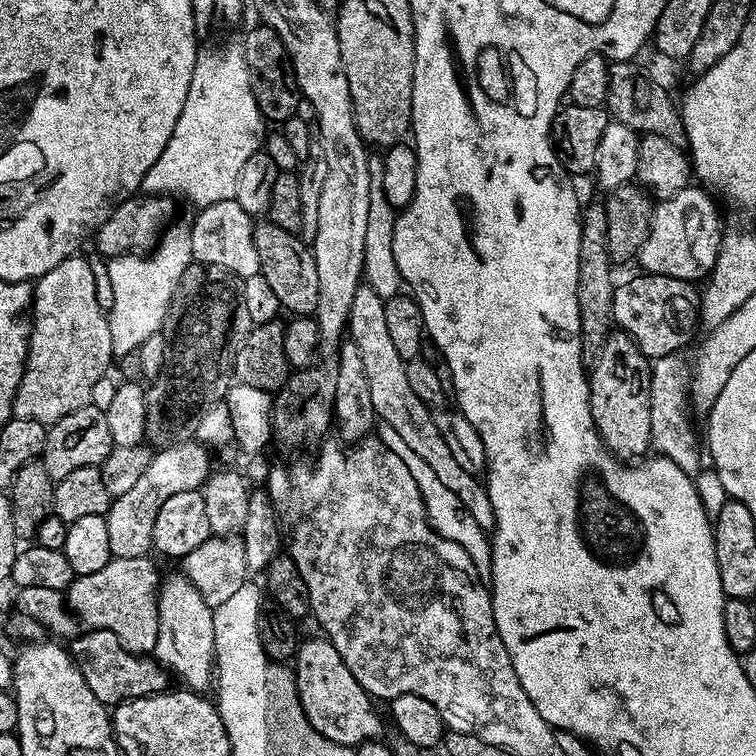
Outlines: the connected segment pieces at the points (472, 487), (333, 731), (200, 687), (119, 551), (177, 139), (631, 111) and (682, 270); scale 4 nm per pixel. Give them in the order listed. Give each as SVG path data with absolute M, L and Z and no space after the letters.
M361 282L354 294L354 303L350 306L347 331L361 354L362 366L370 386L370 399L374 402L377 417L383 423L394 426L394 434L399 434L406 441L406 446L410 446L410 450L414 450L418 458L429 464L430 470L434 470L434 475L453 494L458 494L462 506L470 510L470 518L474 518L478 526L491 530L496 526L496 519L487 487L482 483L480 476L470 474L470 470L462 470L462 465L454 459L450 446L446 446L438 430L435 415L425 406L422 398L414 394L414 389L406 378L406 362L402 354L398 354L390 338L384 302L382 298L378 298L378 294L374 294L374 290L370 290L368 284Z
M326 638L319 639L308 640L305 644L303 641L297 647L294 657L298 698L310 726L314 726L318 734L330 738L330 742L349 746L377 739L384 724L376 713L377 705L373 697L356 681L354 674L350 674L346 662L342 662L338 650L334 650L330 641Z
M177 574L177 576L168 576L165 575L160 582L160 590L156 593L156 605L158 606L158 638L156 639L156 645L154 646L154 650L151 655L154 657L157 664L161 664L165 670L167 670L173 677L176 676L181 680L183 687L185 689L191 690L197 694L204 694L213 687L214 684L214 657L216 656L216 647L214 646L214 618L212 617L212 613L214 611L210 605L205 602L202 598L202 594L192 583L188 581L188 577L183 574Z
M199 442L175 444L169 448L159 449L153 455L150 466L142 470L142 478L126 494L115 497L108 508L106 526L110 534L110 550L115 558L138 558L148 556L153 551L152 535L154 518L158 510L173 494L194 492L204 486L214 466L208 461L209 449Z
M239 43L224 44L221 48L201 47L196 53L190 90L186 94L186 102L182 105L182 114L178 114L174 134L170 134L166 150L158 154L158 162L154 162L150 170L146 170L143 191L148 194L181 192L196 210L210 206L214 202L235 200L238 174L242 174L242 166L246 166L246 161L255 152L261 151L265 143L264 127L264 115L258 110L258 102L254 102L254 90L250 90L250 70L246 70L243 47Z
M632 62L613 63L608 69L610 74L610 86L608 87L608 103L607 111L610 113L611 119L623 126L628 126L630 130L649 136L650 134L658 134L658 138L666 138L666 142L670 142L674 146L687 149L688 139L686 138L686 130L684 129L684 119L680 117L680 110L677 101L672 101L672 96L659 84L656 80L651 80L646 73Z
M689 186L670 198L659 201L652 209L650 234L638 257L645 273L700 282L710 275L722 239L720 216L709 193L703 187Z

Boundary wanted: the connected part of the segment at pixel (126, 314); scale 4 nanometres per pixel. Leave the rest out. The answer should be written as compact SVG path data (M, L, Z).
M169 223L168 227L164 229L151 254L113 256L107 261L106 267L109 272L110 285L114 290L113 308L106 312L110 326L110 346L113 357L119 358L137 351L146 342L146 338L150 338L151 335L161 331L164 327L164 320L168 317L168 307L174 298L174 290L178 286L182 274L186 274L189 264L193 263L192 247L190 246L192 229L187 223L176 223Z

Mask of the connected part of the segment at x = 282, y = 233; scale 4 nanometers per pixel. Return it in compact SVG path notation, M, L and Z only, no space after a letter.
M269 220L259 221L252 231L261 276L266 278L283 311L294 316L313 315L318 300L318 270L309 245L293 232Z

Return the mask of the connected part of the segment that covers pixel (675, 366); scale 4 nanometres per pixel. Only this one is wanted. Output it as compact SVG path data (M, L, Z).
M680 354L662 356L652 364L652 448L684 472L696 474L700 468L702 444L696 441L696 428L688 417L688 368L682 357Z

